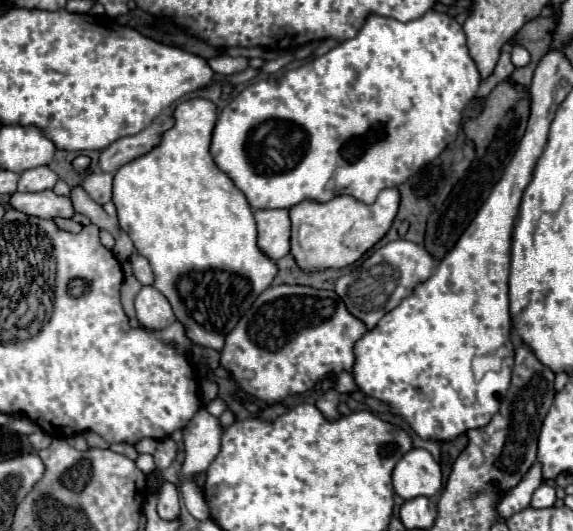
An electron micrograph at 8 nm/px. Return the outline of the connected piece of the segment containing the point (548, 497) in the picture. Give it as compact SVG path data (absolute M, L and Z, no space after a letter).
M540 485L532 497L532 507L544 509L544 507L552 507L554 503L556 503L556 491L548 485Z

